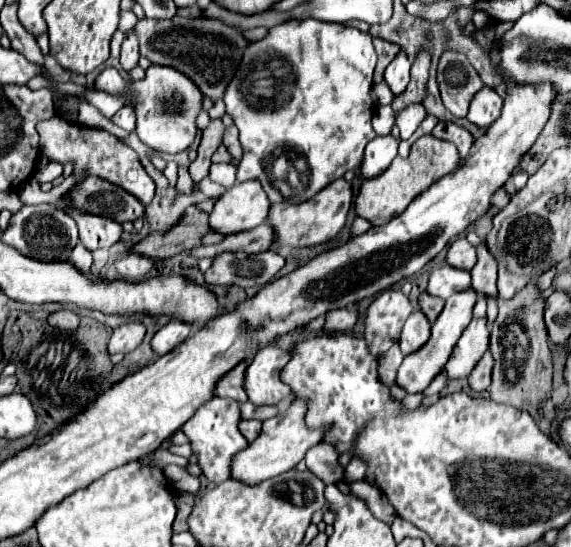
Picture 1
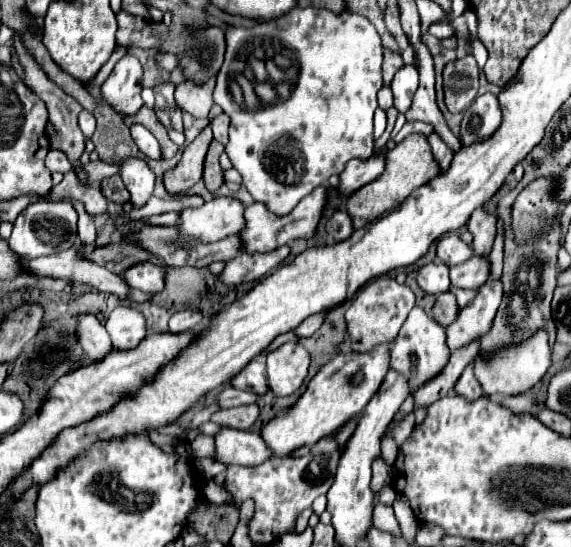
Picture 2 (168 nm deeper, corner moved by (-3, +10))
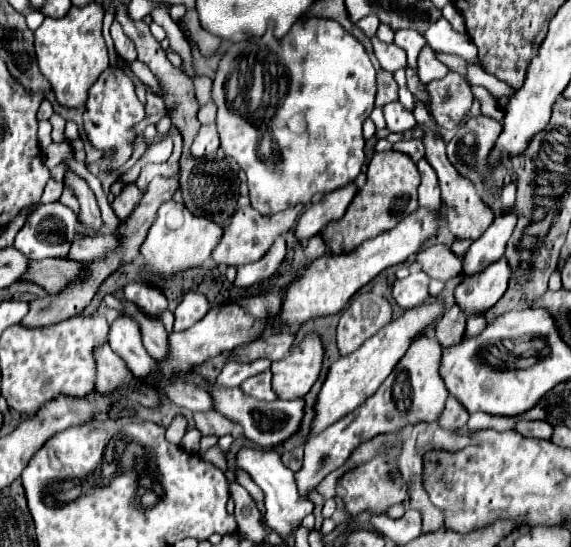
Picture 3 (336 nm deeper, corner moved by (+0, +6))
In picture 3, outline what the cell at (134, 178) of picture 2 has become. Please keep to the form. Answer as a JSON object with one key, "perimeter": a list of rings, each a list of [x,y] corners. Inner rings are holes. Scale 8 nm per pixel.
{"perimeter":[[[127,185],[121,195],[117,195],[111,203],[113,213],[119,217],[119,221],[123,221],[125,217],[129,217],[129,213],[137,207],[137,201],[141,199],[141,189],[137,185]]]}

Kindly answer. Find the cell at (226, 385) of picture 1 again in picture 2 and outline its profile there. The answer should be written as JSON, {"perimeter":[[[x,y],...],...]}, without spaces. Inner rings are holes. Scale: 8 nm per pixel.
{"perimeter":[[[264,353],[256,355],[256,359],[250,361],[248,367],[244,367],[236,377],[232,377],[230,385],[234,389],[254,391],[254,393],[264,395],[268,391],[268,385],[264,381]]]}

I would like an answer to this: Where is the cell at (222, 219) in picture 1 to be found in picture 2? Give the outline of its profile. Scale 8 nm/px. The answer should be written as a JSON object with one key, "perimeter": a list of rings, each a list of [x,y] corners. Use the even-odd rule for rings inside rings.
{"perimeter":[[[214,197],[198,209],[184,209],[176,225],[182,237],[198,237],[202,243],[220,241],[240,233],[246,225],[246,205],[234,197]]]}

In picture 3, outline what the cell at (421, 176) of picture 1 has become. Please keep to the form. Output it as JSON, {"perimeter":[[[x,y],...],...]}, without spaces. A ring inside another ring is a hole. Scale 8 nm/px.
{"perimeter":[[[399,151],[375,153],[367,169],[367,183],[353,197],[345,217],[341,221],[335,221],[333,225],[327,225],[321,231],[327,249],[335,255],[349,253],[363,241],[393,229],[403,217],[411,215],[419,207],[417,189],[419,189],[419,171],[417,165],[411,161],[411,157],[405,157]]]}

